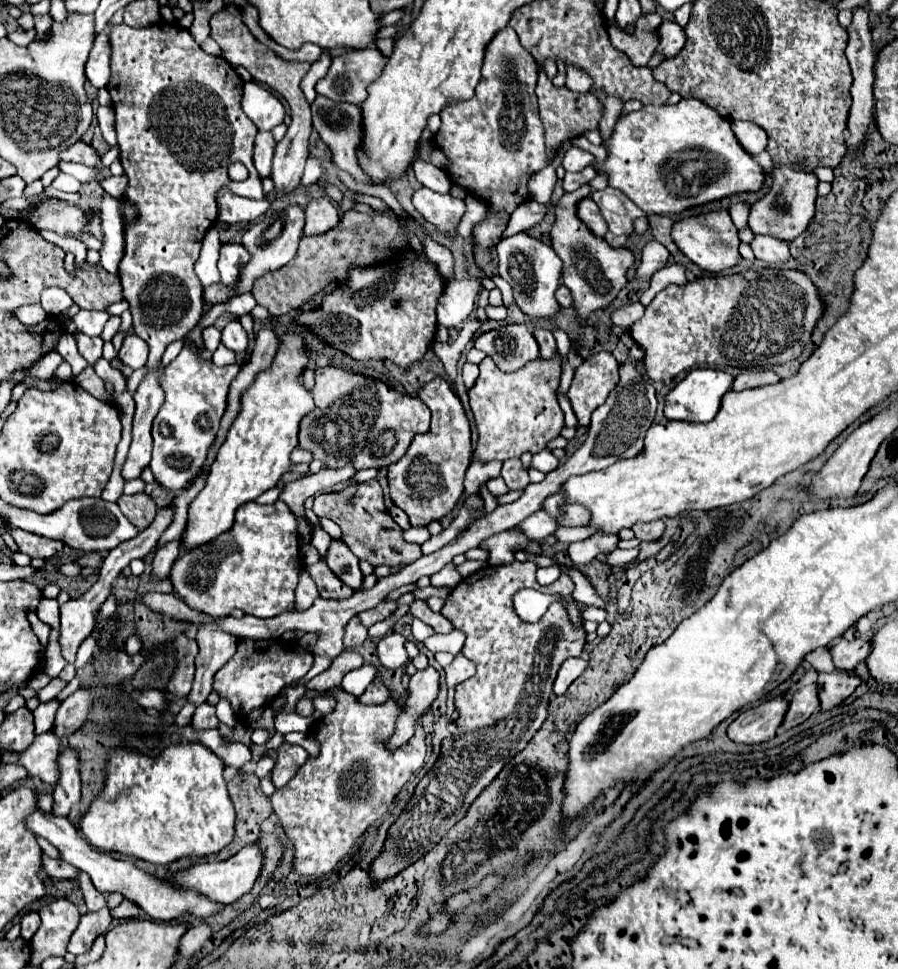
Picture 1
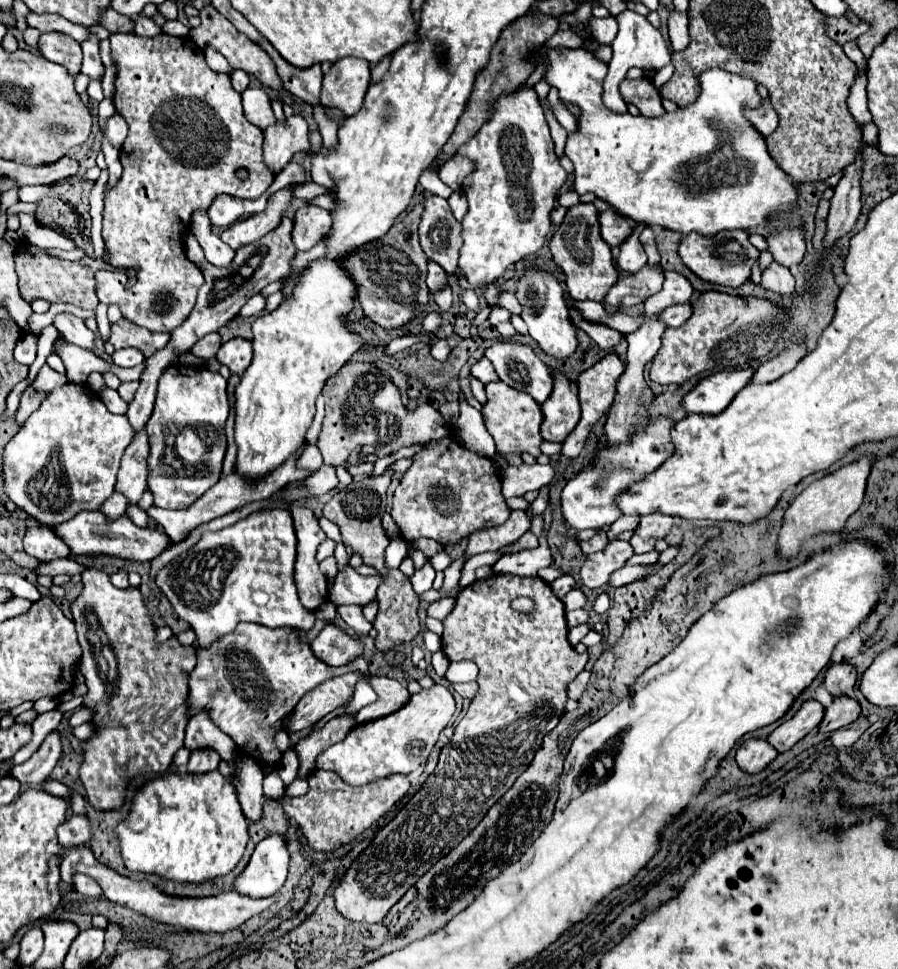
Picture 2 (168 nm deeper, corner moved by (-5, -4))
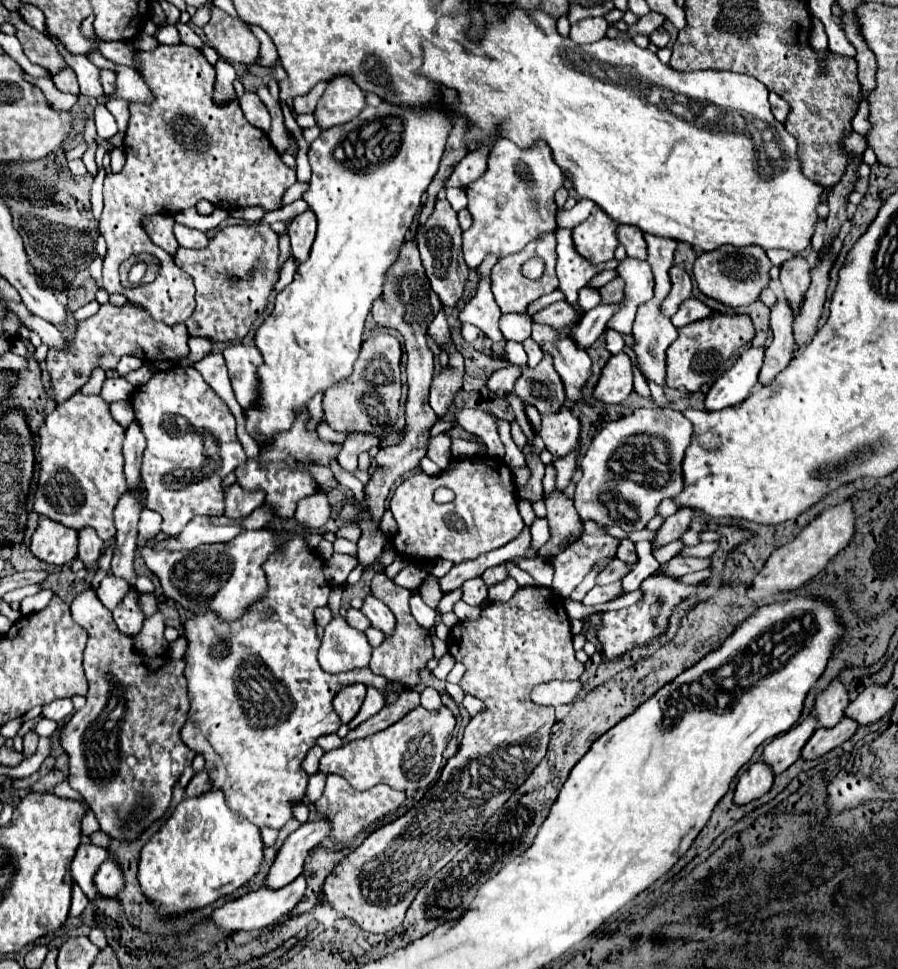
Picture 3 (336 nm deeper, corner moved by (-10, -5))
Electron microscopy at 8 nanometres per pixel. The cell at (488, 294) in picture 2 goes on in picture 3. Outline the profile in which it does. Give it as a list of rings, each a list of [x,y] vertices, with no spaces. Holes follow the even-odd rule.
[[[487,256],[483,260],[483,264],[477,268],[479,274],[479,284],[477,284],[477,294],[467,302],[467,306],[459,312],[459,320],[461,322],[471,322],[477,328],[481,328],[493,342],[501,342],[503,334],[499,330],[499,316],[501,310],[497,310],[497,302],[493,298],[493,290],[491,290],[491,268],[495,266],[497,258],[495,256]]]

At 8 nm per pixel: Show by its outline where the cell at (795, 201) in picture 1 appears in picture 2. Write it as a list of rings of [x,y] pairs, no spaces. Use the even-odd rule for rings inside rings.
[[[784,229],[784,231],[768,237],[766,241],[768,241],[768,249],[776,263],[780,263],[784,267],[802,263],[804,251],[806,251],[802,229]]]

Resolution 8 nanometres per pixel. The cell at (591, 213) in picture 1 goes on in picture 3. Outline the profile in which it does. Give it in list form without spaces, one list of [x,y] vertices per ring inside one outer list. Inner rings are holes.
[[[617,226],[617,240],[625,246],[627,256],[631,258],[647,258],[647,244],[643,240],[643,232],[637,226]]]

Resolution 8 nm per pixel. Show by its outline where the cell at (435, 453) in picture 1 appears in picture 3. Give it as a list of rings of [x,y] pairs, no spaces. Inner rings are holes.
[[[495,458],[453,460],[445,474],[439,474],[437,478],[415,472],[407,476],[395,490],[395,496],[389,502],[389,510],[393,512],[393,518],[399,526],[397,534],[393,536],[393,548],[397,554],[419,560],[445,558],[453,564],[477,558],[483,552],[511,542],[525,526],[517,512],[511,468],[503,460]],[[441,486],[455,492],[453,502],[433,502],[433,492]]]

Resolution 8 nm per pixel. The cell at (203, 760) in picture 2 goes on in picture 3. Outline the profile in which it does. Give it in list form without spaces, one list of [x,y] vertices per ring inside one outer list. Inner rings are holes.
[[[203,768],[199,772],[195,772],[195,776],[191,778],[191,782],[185,788],[187,796],[199,796],[203,792],[207,792],[211,788],[211,778],[209,778],[209,770]]]

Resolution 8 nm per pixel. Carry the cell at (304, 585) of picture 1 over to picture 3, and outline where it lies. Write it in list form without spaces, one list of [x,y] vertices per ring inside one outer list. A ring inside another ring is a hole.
[[[299,530],[293,534],[293,538],[287,542],[285,546],[285,552],[279,552],[279,554],[273,554],[269,558],[269,562],[265,562],[265,574],[267,574],[267,582],[269,582],[269,590],[265,594],[265,598],[261,598],[257,604],[253,604],[247,612],[245,612],[245,618],[239,618],[231,624],[221,624],[213,614],[201,614],[201,616],[191,616],[189,620],[183,622],[183,628],[185,628],[185,638],[189,640],[189,646],[187,646],[187,654],[185,654],[185,660],[187,660],[187,666],[185,666],[185,678],[187,678],[187,684],[189,684],[189,700],[191,700],[191,710],[187,714],[187,722],[183,724],[181,728],[181,738],[183,742],[195,750],[195,752],[201,752],[207,760],[207,768],[211,770],[211,780],[213,780],[213,788],[221,788],[225,790],[227,794],[227,802],[233,810],[241,812],[249,822],[253,822],[255,826],[263,828],[263,826],[271,826],[275,830],[279,830],[289,818],[291,818],[291,808],[289,808],[289,802],[291,800],[303,800],[305,798],[305,786],[307,786],[307,774],[301,770],[301,760],[305,758],[307,750],[315,746],[315,740],[323,734],[333,734],[337,732],[339,728],[339,718],[337,714],[333,712],[333,706],[331,706],[331,700],[333,696],[347,684],[353,684],[353,682],[361,682],[361,684],[367,684],[367,686],[375,686],[379,692],[385,692],[387,688],[387,680],[385,678],[379,678],[377,674],[373,674],[368,667],[357,668],[346,672],[346,674],[330,674],[325,672],[321,666],[319,666],[319,660],[317,660],[317,650],[321,646],[321,638],[317,636],[317,630],[315,630],[315,618],[313,618],[313,612],[315,608],[319,606],[327,606],[329,594],[331,594],[331,584],[325,580],[323,576],[323,562],[319,560],[319,556],[309,548],[307,544],[307,536],[309,532],[307,530]]]

